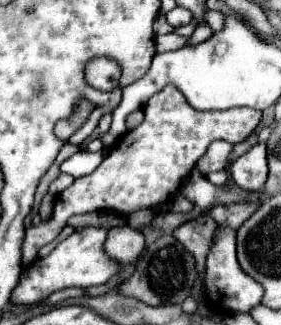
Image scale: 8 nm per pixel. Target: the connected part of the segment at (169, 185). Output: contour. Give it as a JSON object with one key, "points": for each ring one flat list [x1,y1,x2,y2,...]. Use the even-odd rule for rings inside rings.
{"points":[[165,87,163,91,155,93,145,105,143,123,125,133,119,145,107,153,103,163,91,175,75,179,75,183,55,199,55,209,49,219,25,227,21,257,23,267,29,267,33,261,37,261,39,249,51,243,73,215,93,211,117,211,131,215,141,209,165,205,179,191,183,179,191,173,199,157,205,155,213,141,225,139,233,145,241,143,255,131,259,121,261,111,249,107,205,113,195,111,175,87]]}

